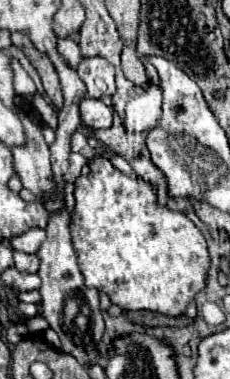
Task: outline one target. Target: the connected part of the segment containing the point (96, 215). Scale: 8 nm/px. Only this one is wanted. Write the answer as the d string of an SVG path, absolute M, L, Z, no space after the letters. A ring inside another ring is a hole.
M96 156L88 162L90 174L74 182L74 216L70 224L72 244L78 254L78 266L86 286L106 292L122 310L150 310L166 316L182 316L194 296L206 288L210 254L202 232L182 212L160 206L156 190L150 182L138 176L126 176L116 170L108 158Z

